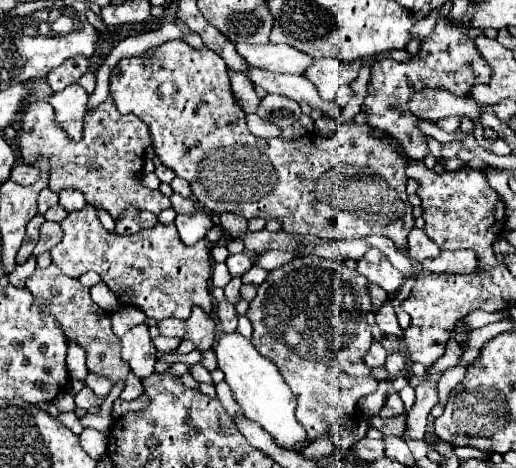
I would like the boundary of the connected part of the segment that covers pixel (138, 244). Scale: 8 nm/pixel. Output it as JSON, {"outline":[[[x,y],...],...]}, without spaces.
{"outline":[[[85,205],[77,213],[69,213],[61,221],[61,229],[63,239],[51,249],[51,259],[53,265],[57,265],[69,277],[79,279],[83,273],[95,271],[101,275],[103,283],[117,295],[121,305],[137,307],[153,319],[187,319],[195,305],[205,313],[211,313],[211,243],[207,239],[201,239],[199,243],[187,247],[179,239],[173,225],[161,223],[127,237],[101,235],[101,221],[95,213],[95,207],[91,205]]]}

